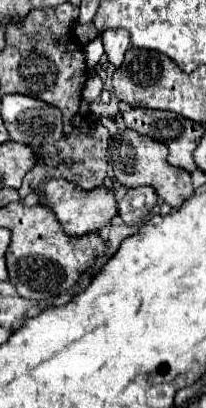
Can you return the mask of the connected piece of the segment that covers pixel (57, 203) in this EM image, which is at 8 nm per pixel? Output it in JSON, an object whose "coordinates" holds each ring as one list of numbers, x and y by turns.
{"coordinates":[[46,179,38,189,38,195,42,195,46,199,46,205,52,207,52,211,56,213,62,229,68,235,86,235,86,233,96,233,102,227,106,227,116,215,118,215,118,205,114,199,114,191,108,187,96,187,90,191,80,189,78,185,64,181,64,179]]}

